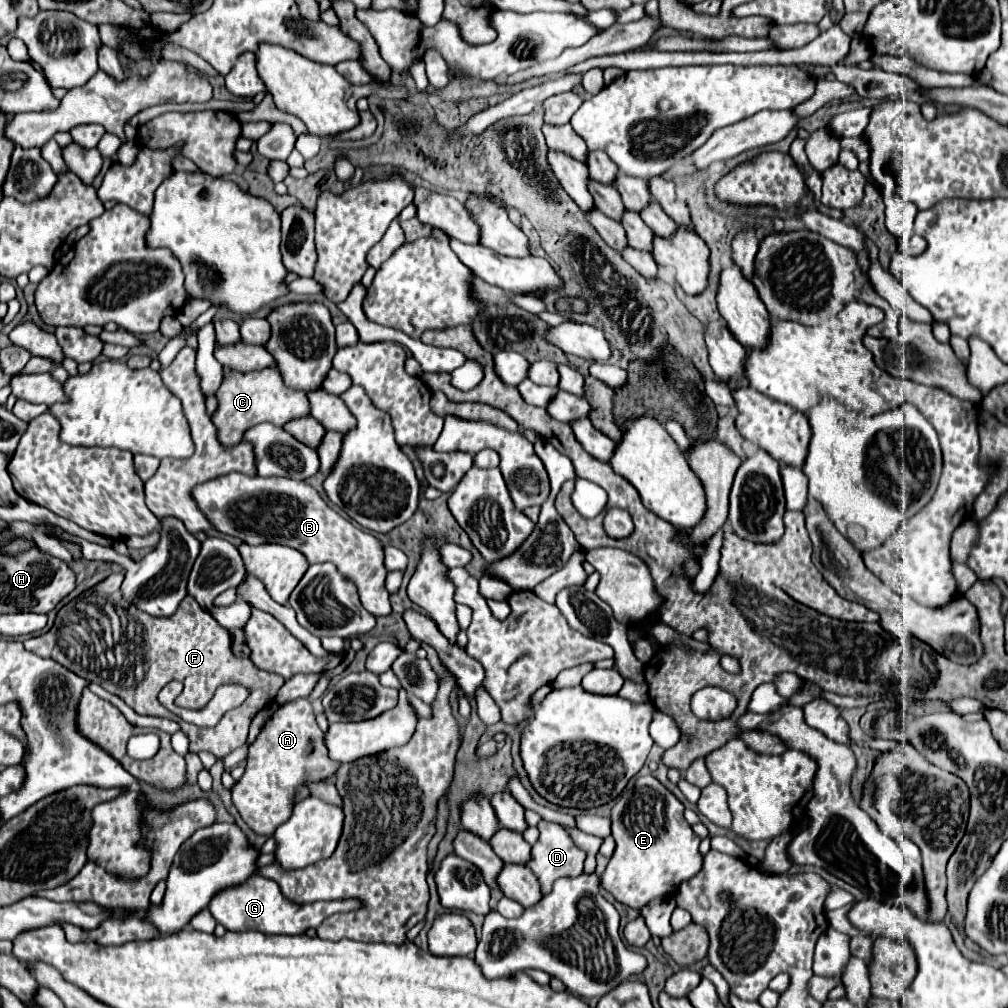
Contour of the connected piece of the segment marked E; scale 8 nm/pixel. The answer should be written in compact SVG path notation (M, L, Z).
M640 776L634 782L630 780L630 784L624 788L612 808L612 836L616 840L616 850L606 870L600 874L600 888L608 890L616 902L628 908L640 910L652 898L670 896L682 880L692 878L702 868L702 856L698 852L700 838L684 820L684 804L654 776Z

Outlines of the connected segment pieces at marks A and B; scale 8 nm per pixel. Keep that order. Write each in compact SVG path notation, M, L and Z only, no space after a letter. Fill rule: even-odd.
M306 698L278 706L260 728L260 734L250 744L246 770L232 786L232 802L256 834L270 836L290 818L296 788L304 782L328 780L336 774L340 764L328 758L322 734L314 720L312 704Z
M230 472L230 474L224 474L222 478L204 482L202 486L194 486L192 494L194 494L194 502L198 502L200 512L208 518L208 522L218 532L240 538L242 542L252 544L252 546L282 544L282 546L296 548L308 558L310 564L332 562L332 564L336 564L338 572L342 572L346 578L350 578L358 586L360 602L370 614L380 618L380 616L388 616L392 612L390 600L388 600L388 590L384 586L386 568L384 568L382 544L370 532L356 528L352 522L348 522L346 518L336 514L310 484L290 480L290 478L260 478L260 476L246 476L240 472Z

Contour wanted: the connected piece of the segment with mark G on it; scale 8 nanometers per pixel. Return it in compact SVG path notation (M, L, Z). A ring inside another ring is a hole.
M260 874L250 876L240 886L232 886L226 890L220 890L210 900L210 914L218 924L222 924L226 930L232 932L264 932L264 934L304 934L308 928L318 928L320 922L336 912L348 912L356 910L360 904L354 900L344 902L314 902L314 904L296 904L284 894L280 894L280 886L274 880L268 880Z

